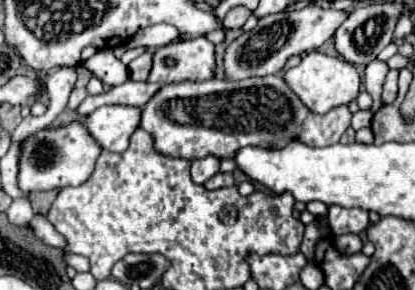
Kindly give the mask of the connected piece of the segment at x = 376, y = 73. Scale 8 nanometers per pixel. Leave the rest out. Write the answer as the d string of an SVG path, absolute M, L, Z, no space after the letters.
M377 60L369 62L365 68L365 90L373 96L371 112L375 112L381 106L381 90L383 90L387 72L389 72L389 66L385 62L377 62Z

